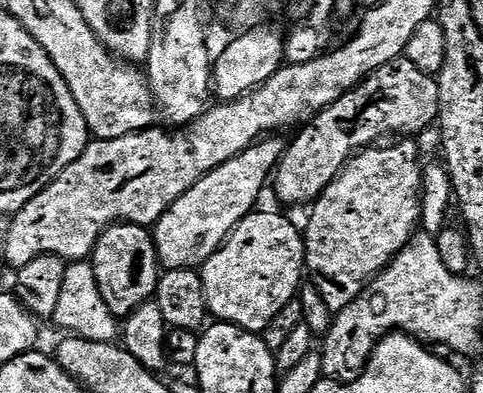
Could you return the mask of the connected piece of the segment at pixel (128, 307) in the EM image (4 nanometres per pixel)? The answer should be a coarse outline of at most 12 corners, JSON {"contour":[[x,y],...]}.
{"contour":[[117,223],[89,261],[116,319],[154,300],[155,236]]}

